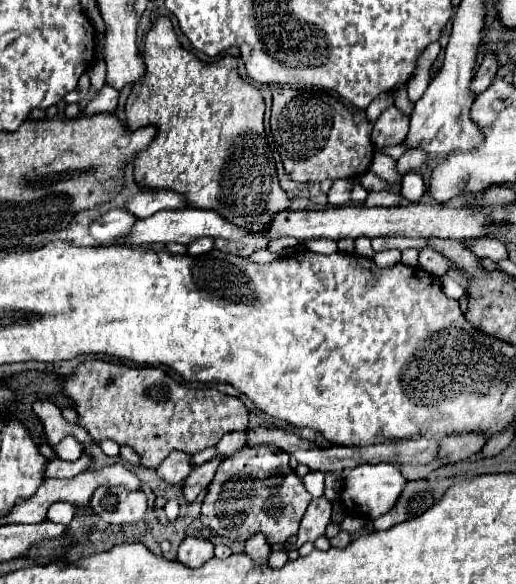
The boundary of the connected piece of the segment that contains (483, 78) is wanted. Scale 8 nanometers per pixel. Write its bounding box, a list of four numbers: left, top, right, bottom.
[470,54,498,94]

